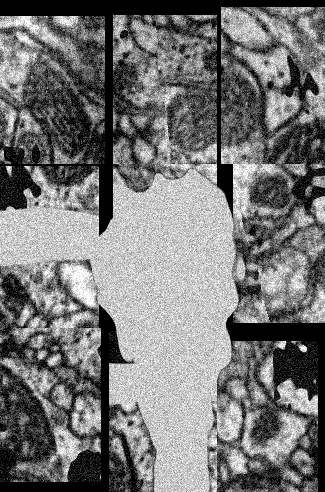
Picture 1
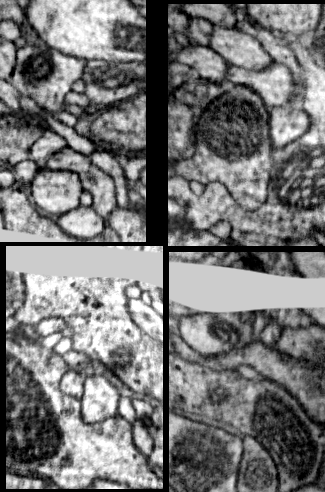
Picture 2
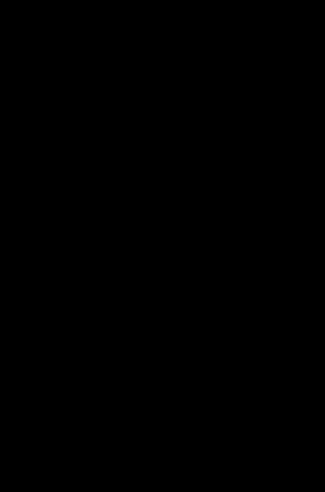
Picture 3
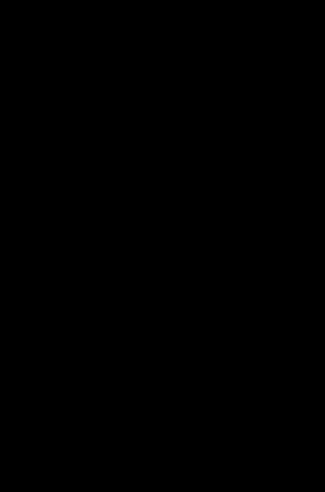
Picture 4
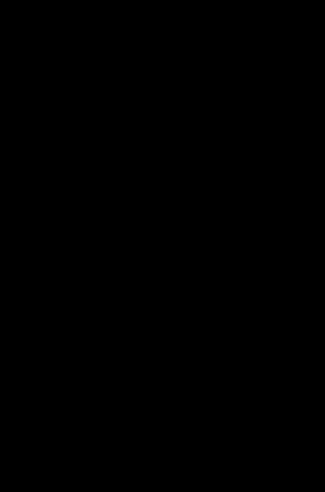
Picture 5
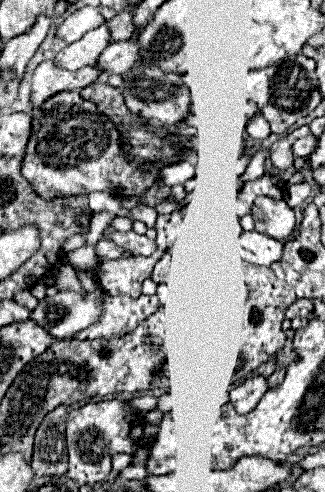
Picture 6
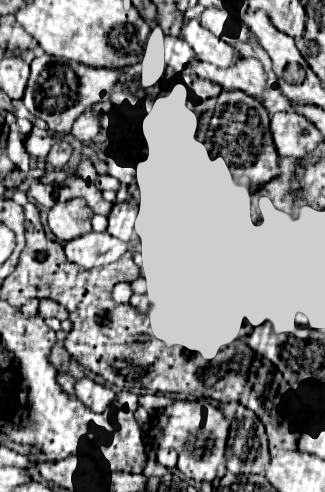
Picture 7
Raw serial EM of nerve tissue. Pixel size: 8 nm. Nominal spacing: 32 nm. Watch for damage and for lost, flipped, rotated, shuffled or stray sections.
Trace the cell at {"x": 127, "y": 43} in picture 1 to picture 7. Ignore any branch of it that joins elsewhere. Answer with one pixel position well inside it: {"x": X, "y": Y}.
{"x": 116, "y": 341}

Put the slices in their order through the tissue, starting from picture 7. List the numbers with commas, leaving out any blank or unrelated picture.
7, 6, 2, 1

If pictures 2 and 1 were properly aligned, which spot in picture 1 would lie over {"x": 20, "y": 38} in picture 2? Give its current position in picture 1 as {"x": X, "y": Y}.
{"x": 247, "y": 398}

